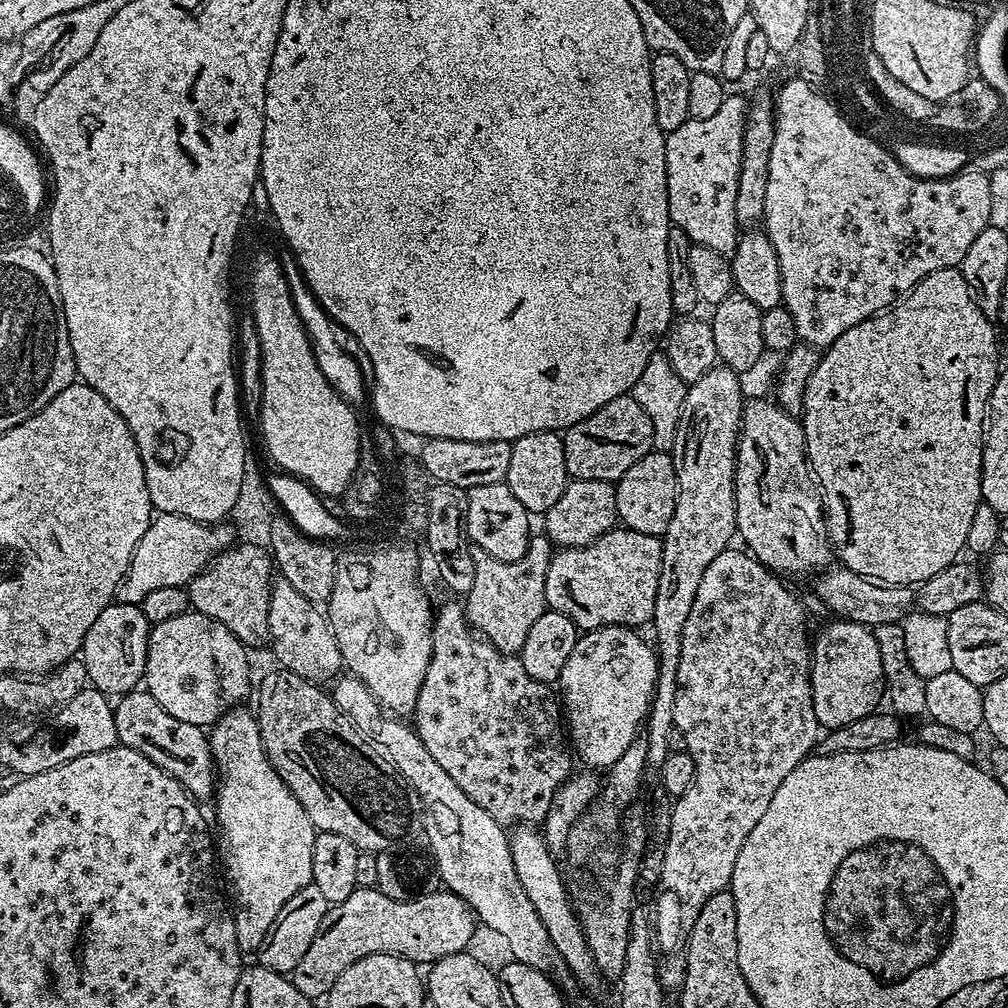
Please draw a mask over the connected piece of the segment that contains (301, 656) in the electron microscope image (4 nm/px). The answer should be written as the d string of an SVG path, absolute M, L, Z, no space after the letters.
M277 579L270 594L268 611L268 638L270 649L276 655L281 669L293 672L313 682L332 682L341 675L344 659L327 615L317 605L311 604L290 582Z

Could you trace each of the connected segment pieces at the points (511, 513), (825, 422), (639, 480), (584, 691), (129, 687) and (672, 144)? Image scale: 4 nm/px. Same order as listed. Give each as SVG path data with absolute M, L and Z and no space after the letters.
M493 482L490 486L474 486L467 489L466 530L469 541L475 547L486 550L490 558L498 558L498 562L518 562L528 549L530 531L528 520L530 514L518 498L514 498L514 490L510 490L507 482Z
M959 267L943 268L922 278L922 282L918 282L907 296L891 308L858 322L858 326L850 326L850 330L846 330L842 338L823 349L814 374L810 374L804 391L804 451L815 483L822 493L828 543L832 545L835 559L843 567L854 570L854 574L869 576L871 580L878 580L882 584L919 586L934 578L938 570L946 570L946 566L956 563L965 551L964 543L966 533L970 531L970 521L974 519L974 510L978 510L982 502L982 450L988 399L1002 367L1000 348L996 345L996 332L992 327L993 321L988 320L986 314L982 314Z
M655 450L647 452L620 480L615 481L616 515L619 523L630 530L638 530L638 534L650 534L663 537L670 526L670 518L674 518L676 505L676 471L671 455Z
M600 627L581 633L575 642L574 650L562 666L558 686L562 688L562 706L568 729L571 747L585 763L585 767L597 770L612 766L626 752L630 742L637 739L639 728L643 727L651 709L653 694L656 690L659 660L655 647L640 636L635 629L626 627Z
M113 602L98 614L94 626L86 630L82 659L88 671L88 684L109 698L133 691L144 679L150 625L139 604Z
M728 94L711 118L688 119L664 138L669 221L682 229L693 245L709 247L727 258L731 257L738 236L735 196L742 162L745 113L746 101Z

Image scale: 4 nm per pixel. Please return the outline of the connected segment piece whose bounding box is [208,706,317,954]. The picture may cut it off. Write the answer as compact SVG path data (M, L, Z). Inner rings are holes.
M240 706L233 711L225 712L215 724L211 725L208 745L218 773L214 789L216 824L220 827L218 848L222 853L223 871L224 868L228 871L228 880L236 891L234 915L238 946L241 953L256 954L259 953L270 926L274 926L274 918L278 918L278 910L282 910L282 906L286 906L286 902L290 902L290 898L294 898L298 890L312 883L314 838L317 831L310 822L306 810L302 810L302 802L294 798L290 786L286 786L278 770L274 770L264 749L260 723L256 721L255 715L249 709L247 712L246 709L247 707Z

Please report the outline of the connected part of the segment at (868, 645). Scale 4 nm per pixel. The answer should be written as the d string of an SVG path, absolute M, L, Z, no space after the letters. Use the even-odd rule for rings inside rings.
M836 618L810 644L812 654L812 697L814 714L821 729L846 726L881 707L884 696L882 650L878 650L875 631L869 625Z

